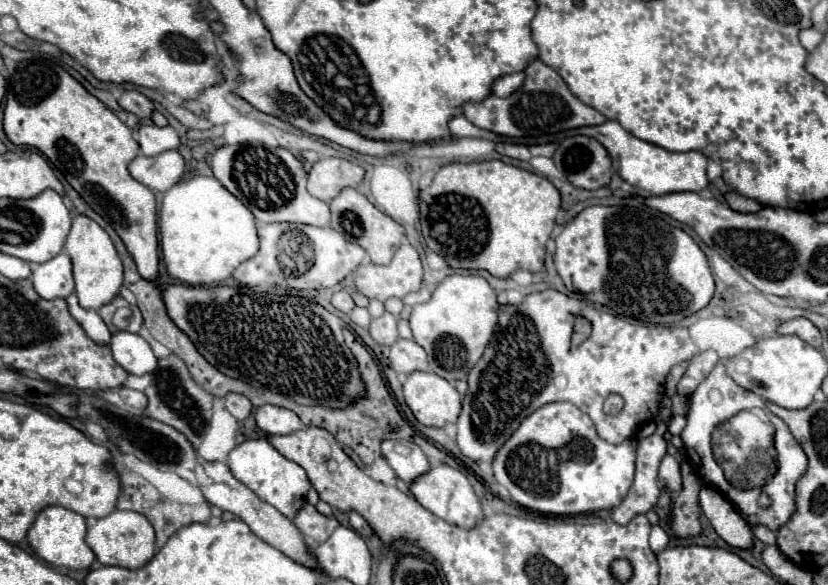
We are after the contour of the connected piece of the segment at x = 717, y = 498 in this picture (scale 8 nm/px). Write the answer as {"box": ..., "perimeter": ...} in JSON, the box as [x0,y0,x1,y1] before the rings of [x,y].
{"box":[700,486,752,548],"perimeter":[[[702,486],[700,490],[700,506],[718,532],[730,546],[752,548],[752,530],[746,520],[736,512],[736,506],[720,496],[720,492],[712,486]]]}

